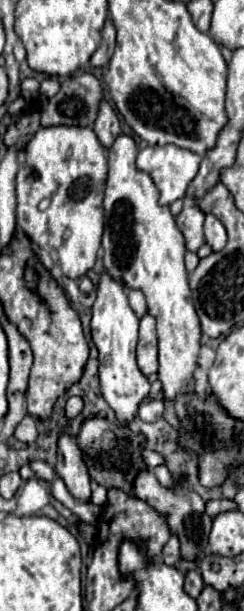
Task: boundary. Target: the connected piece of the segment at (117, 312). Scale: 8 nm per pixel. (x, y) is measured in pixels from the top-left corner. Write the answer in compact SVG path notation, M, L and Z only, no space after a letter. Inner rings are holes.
M102 273L100 285L96 291L96 301L92 307L92 339L100 353L100 391L106 399L106 403L114 409L116 419L122 423L130 423L138 415L140 401L148 395L150 383L140 373L136 365L136 343L138 343L138 317L128 305L126 287L120 281L114 281L108 277L108 273Z

